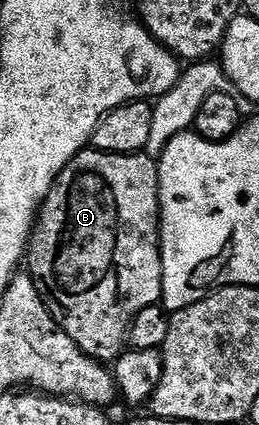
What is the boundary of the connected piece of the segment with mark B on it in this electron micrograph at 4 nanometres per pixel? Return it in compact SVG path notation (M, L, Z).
M87 148L80 151L74 159L63 168L54 186L42 202L38 211L28 247L28 273L33 278L48 312L58 321L58 329L63 330L84 353L103 364L114 364L128 346L130 326L135 316L144 308L157 306L162 301L162 235L160 219L162 205L158 191L158 164L149 154L106 154L103 150Z

